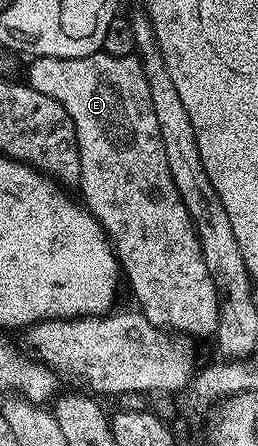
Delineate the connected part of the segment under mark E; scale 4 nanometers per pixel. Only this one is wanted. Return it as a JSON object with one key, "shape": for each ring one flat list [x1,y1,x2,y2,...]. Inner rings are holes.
{"shape":[[101,51,85,57,37,57,27,63,27,85,62,103,74,123,80,152,79,196,88,212,96,216,96,221,107,233,112,249,120,260,127,288,128,285,132,288,140,304,137,305,139,312,150,319,154,328,176,335,192,338,215,334,222,294,206,267,200,240,174,187,174,179,170,179,166,151,159,136,136,138,136,113,147,114,150,109,148,83,139,56,115,57]]}

